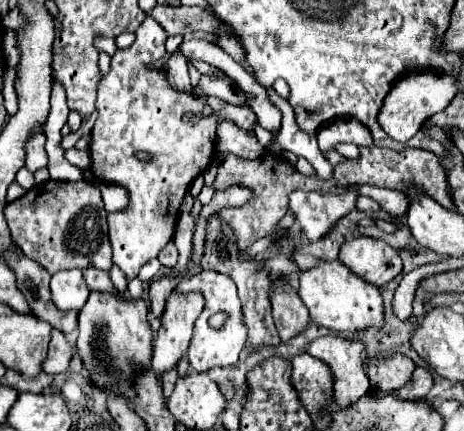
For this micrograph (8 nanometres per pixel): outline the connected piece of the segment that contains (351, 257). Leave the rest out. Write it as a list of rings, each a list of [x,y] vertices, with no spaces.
[[[370,237],[346,241],[340,249],[340,261],[378,289],[384,289],[386,283],[402,273],[402,259],[396,249]]]

